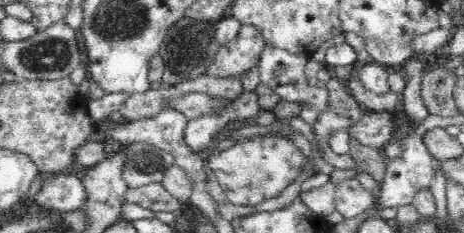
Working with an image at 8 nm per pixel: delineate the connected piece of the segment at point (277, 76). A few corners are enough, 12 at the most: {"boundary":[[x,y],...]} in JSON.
{"boundary":[[275,45],[259,57],[259,81],[281,100],[323,113],[328,90],[307,83],[310,57]]}

